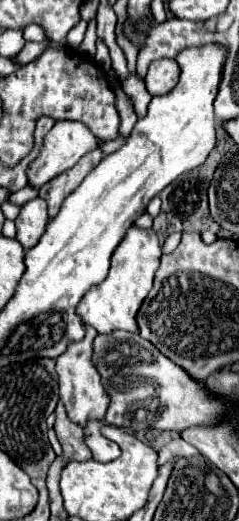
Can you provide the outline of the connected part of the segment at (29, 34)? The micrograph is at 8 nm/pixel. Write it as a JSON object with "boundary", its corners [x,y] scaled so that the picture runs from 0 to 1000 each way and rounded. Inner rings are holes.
{"boundary":[[[130,44],[105,52],[105,79],[197,79],[197,63],[172,48]]]}

